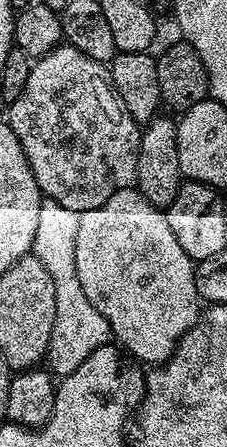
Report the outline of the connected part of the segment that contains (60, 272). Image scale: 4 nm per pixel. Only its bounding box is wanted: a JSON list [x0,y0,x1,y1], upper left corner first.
[31,198,113,376]

